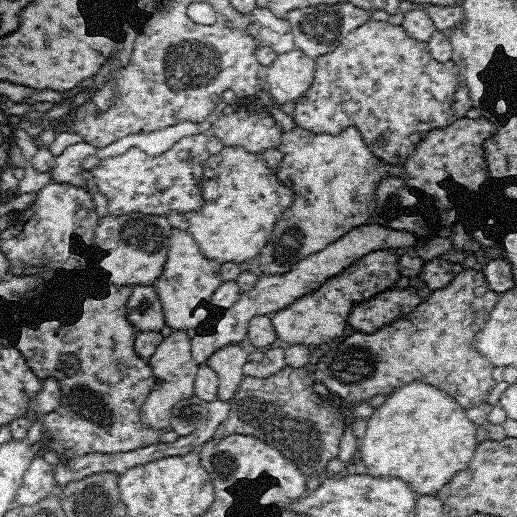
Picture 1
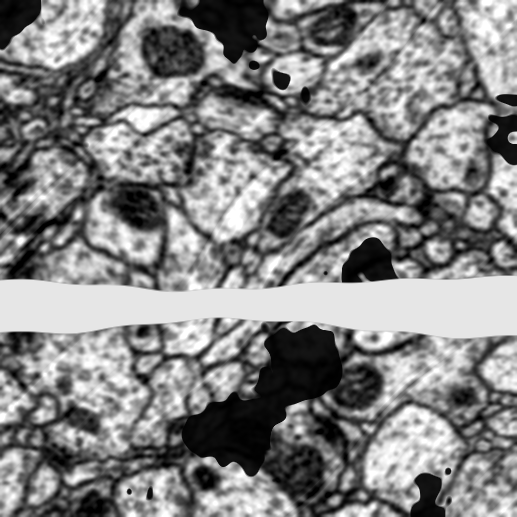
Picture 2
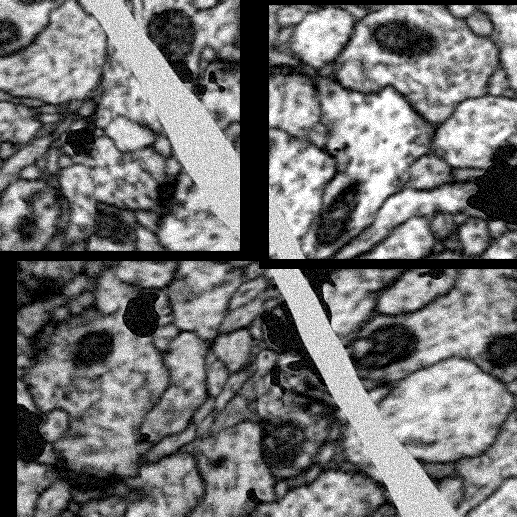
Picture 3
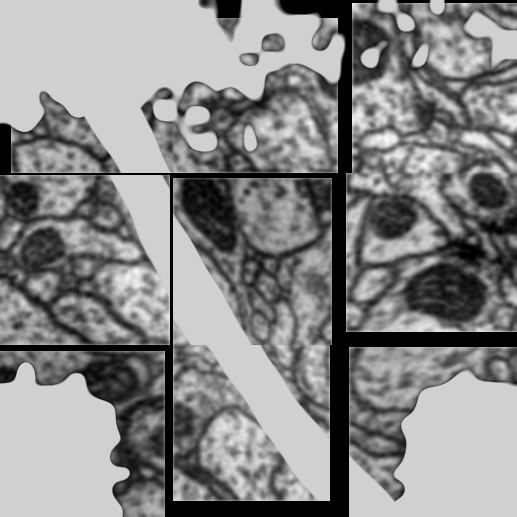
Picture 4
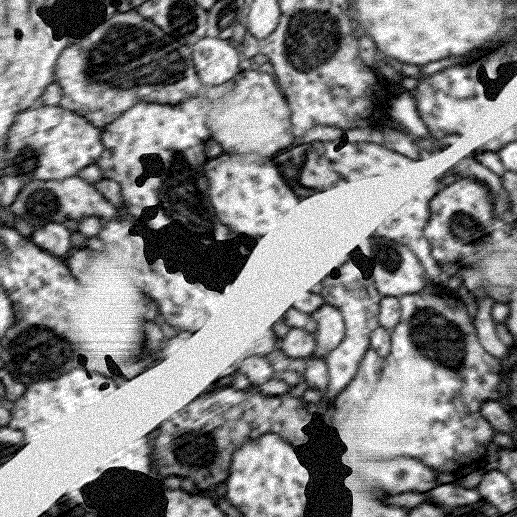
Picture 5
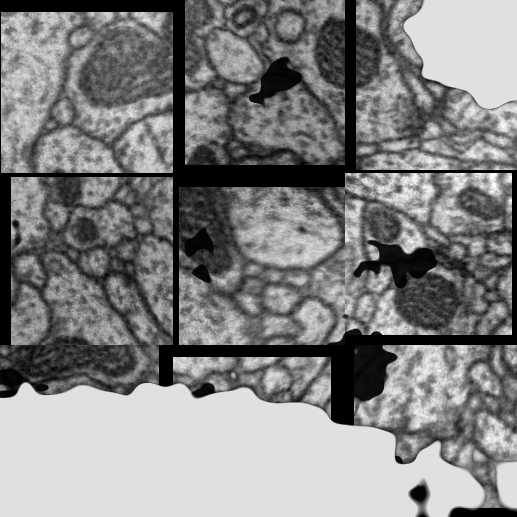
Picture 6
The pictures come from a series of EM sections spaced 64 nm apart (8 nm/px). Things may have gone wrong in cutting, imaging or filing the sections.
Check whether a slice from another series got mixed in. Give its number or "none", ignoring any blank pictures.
none

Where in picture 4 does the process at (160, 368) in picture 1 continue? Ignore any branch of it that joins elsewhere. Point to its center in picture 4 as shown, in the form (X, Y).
(311, 374)

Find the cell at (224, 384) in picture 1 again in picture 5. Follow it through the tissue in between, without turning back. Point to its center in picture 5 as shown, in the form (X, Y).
(330, 332)

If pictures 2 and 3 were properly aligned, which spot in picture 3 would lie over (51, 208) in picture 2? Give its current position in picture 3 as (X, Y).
(58, 273)

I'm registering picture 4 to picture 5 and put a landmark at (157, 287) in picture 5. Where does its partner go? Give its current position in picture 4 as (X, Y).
(146, 322)

